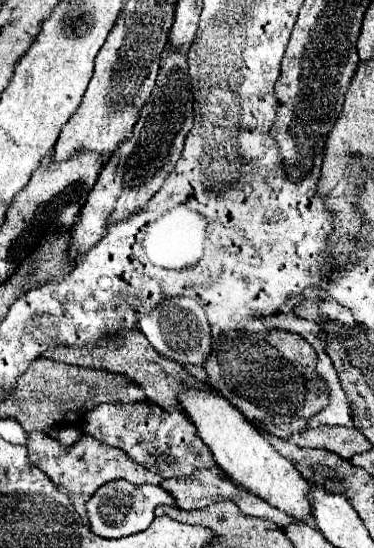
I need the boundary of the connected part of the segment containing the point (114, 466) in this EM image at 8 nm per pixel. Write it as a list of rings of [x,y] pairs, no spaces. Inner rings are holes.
[[[28,435],[28,457],[30,461],[40,467],[44,473],[48,473],[48,477],[52,479],[54,485],[68,489],[70,493],[88,493],[92,495],[96,489],[100,489],[102,485],[106,485],[108,481],[114,479],[126,479],[134,485],[142,485],[142,483],[152,483],[152,485],[160,485],[162,477],[158,473],[148,471],[146,467],[140,467],[138,463],[134,463],[134,459],[124,453],[118,447],[110,447],[104,445],[88,435],[82,435],[78,439],[76,445],[62,449],[52,437],[48,435]]]

